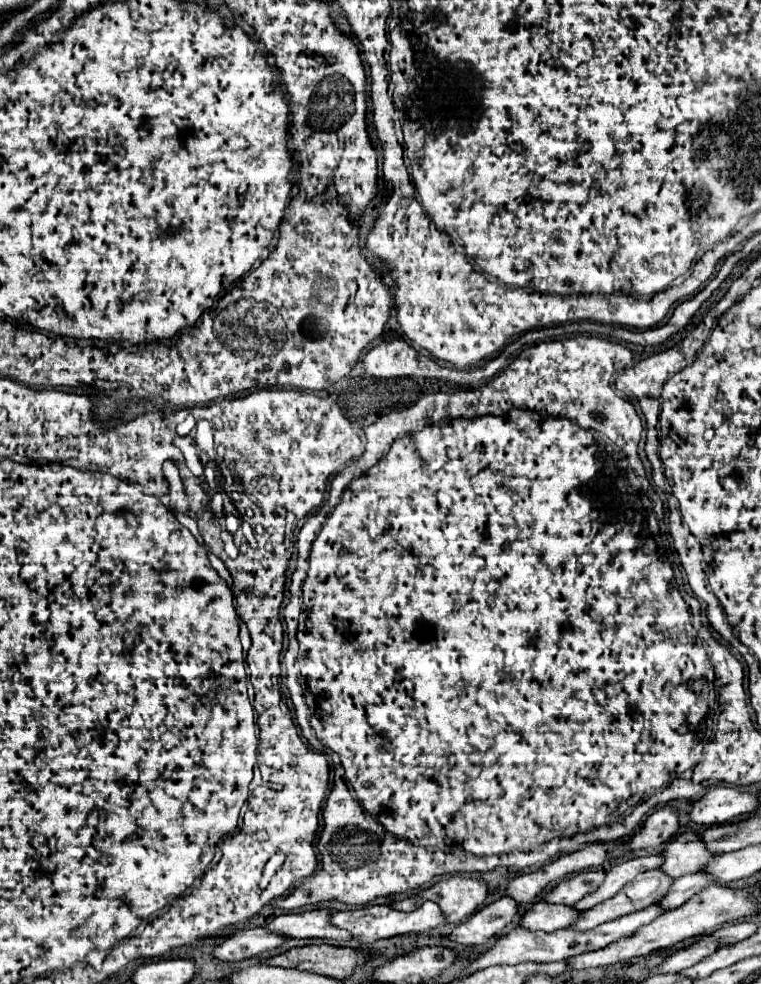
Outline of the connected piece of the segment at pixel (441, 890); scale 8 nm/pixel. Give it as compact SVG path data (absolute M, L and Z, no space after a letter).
M461 875L443 877L435 885L419 893L419 901L431 899L439 903L449 923L465 921L469 915L473 915L473 911L479 909L479 905L483 905L485 897L487 897L485 879L471 879Z

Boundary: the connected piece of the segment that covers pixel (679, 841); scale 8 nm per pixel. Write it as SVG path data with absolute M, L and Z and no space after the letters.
M687 831L677 835L665 849L663 871L671 877L681 877L689 873L699 873L707 863L715 861L715 853L707 853L703 849L703 841L699 841L697 831Z

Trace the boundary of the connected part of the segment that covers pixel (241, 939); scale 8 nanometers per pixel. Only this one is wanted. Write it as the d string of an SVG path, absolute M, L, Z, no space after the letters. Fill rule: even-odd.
M255 927L255 929L245 929L245 931L233 933L219 947L215 947L213 955L223 961L243 961L249 957L271 953L271 951L283 947L283 943L287 943L287 941L289 941L289 937L271 933L267 927Z

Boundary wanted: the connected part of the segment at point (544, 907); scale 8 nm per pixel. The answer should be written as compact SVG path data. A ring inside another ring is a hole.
M537 901L521 919L521 927L531 929L531 931L555 931L573 925L583 911L577 911L575 907L569 905L555 905L547 901Z

